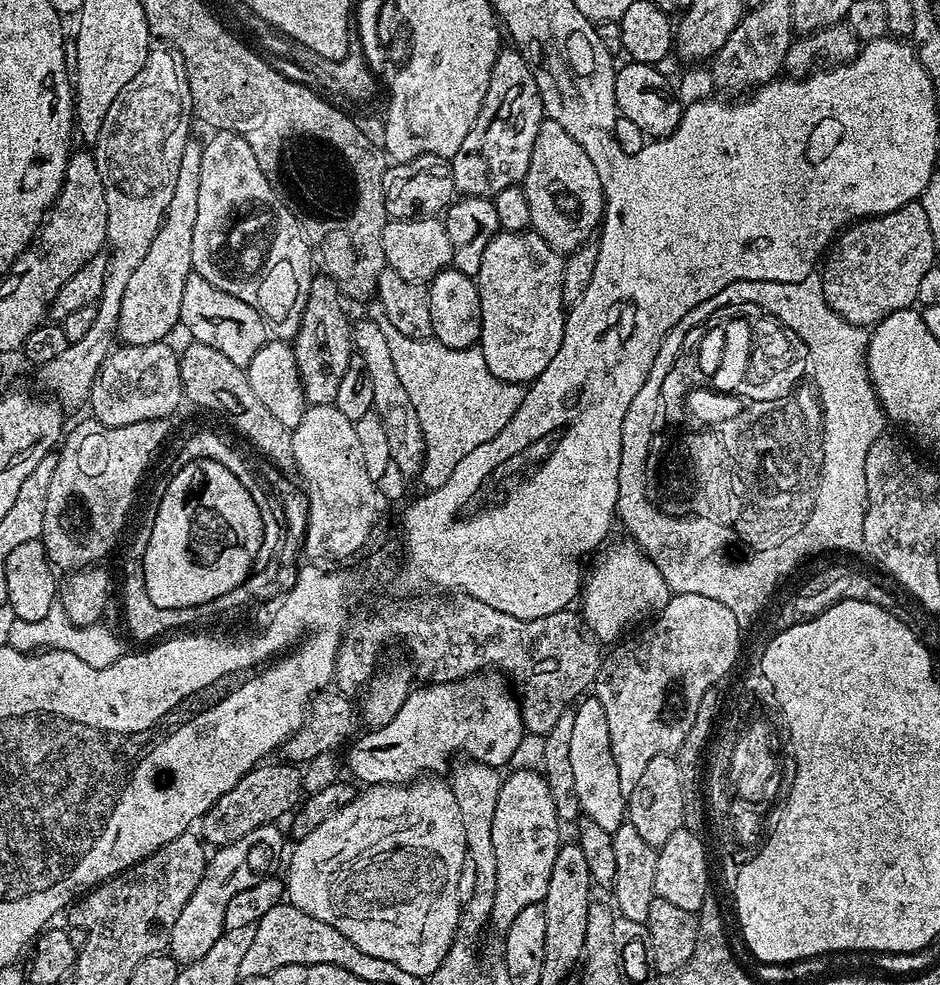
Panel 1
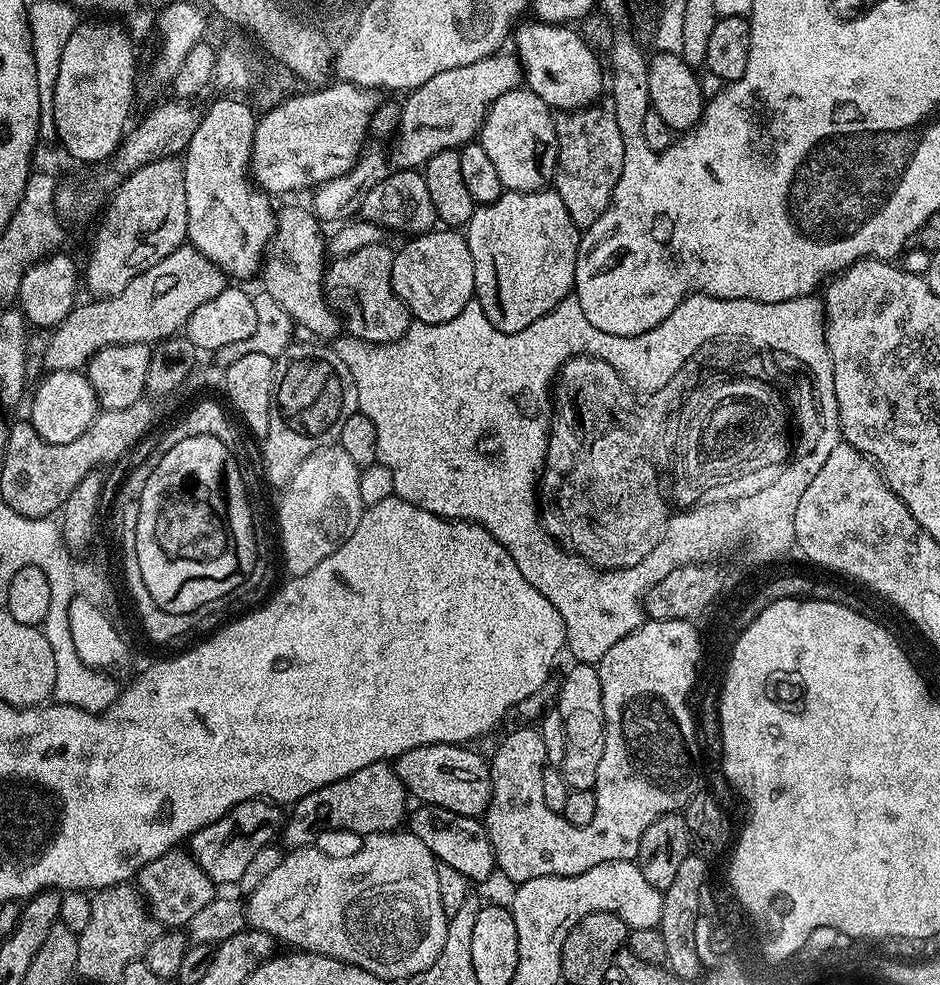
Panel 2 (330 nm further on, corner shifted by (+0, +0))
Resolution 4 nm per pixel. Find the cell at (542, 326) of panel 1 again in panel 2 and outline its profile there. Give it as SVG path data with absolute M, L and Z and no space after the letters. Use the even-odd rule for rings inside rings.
M505 190L494 202L479 205L472 211L472 216L466 225L466 235L470 246L470 258L474 258L475 303L482 306L486 318L498 330L520 332L526 326L530 326L530 322L550 314L550 310L554 310L554 306L558 306L558 302L562 302L562 298L573 295L576 286L576 255L580 249L582 232L570 218L570 210L566 210L566 202L562 202L562 198L555 190L541 190L539 192L509 192Z

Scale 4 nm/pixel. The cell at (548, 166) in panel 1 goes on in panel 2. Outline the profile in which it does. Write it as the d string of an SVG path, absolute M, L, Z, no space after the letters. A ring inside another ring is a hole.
M521 86L502 94L493 104L488 105L484 122L480 126L478 142L482 150L491 158L493 165L498 170L498 178L502 178L505 189L509 192L539 192L544 184L556 175L556 122L553 109L538 98L527 86Z

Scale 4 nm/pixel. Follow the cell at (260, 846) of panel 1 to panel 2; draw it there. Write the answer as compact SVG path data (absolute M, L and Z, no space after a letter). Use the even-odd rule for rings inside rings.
M379 760L370 766L362 766L362 770L354 770L346 778L338 782L330 782L330 786L322 786L322 790L314 790L314 794L306 794L296 804L291 805L282 825L283 847L288 850L307 848L315 845L323 832L353 832L357 838L372 836L376 832L394 832L405 823L409 811L410 793L398 778L395 767L391 763Z

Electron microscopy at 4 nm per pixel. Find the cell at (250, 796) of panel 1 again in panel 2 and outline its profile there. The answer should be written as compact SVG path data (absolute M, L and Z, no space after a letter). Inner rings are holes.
M173 850L146 862L134 877L138 889L151 917L157 924L168 930L183 929L198 910L218 896L217 885L198 866L198 862L187 851Z

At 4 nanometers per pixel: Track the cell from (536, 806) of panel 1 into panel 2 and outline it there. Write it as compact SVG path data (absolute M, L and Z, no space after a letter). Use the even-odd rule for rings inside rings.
M651 618L645 619L640 627L606 650L596 668L598 678L604 683L604 749L602 762L598 762L594 789L596 809L589 824L566 822L564 815L546 806L546 798L542 798L542 774L547 765L547 754L535 727L516 728L497 746L496 753L490 756L492 797L482 823L488 831L499 875L518 885L543 876L577 876L594 866L615 860L635 861L646 826L668 812L676 812L684 801L692 801L690 795L696 780L694 745L692 724L689 724L683 700L692 683L696 657L696 635L692 628L687 624L662 624Z

